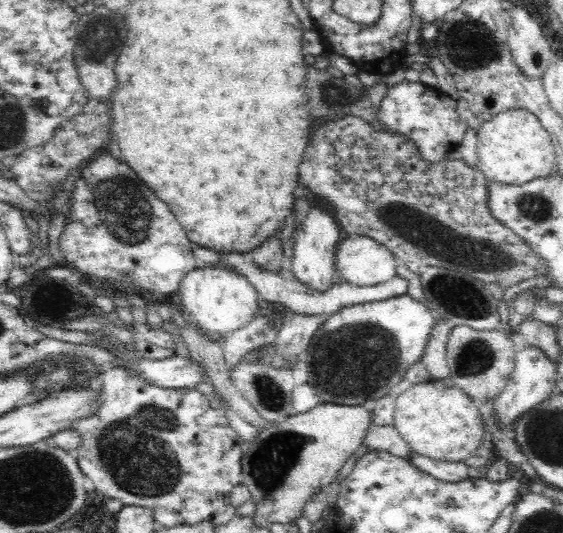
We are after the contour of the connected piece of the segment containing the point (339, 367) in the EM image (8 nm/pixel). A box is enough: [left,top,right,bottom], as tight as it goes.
[309,294,437,404]

